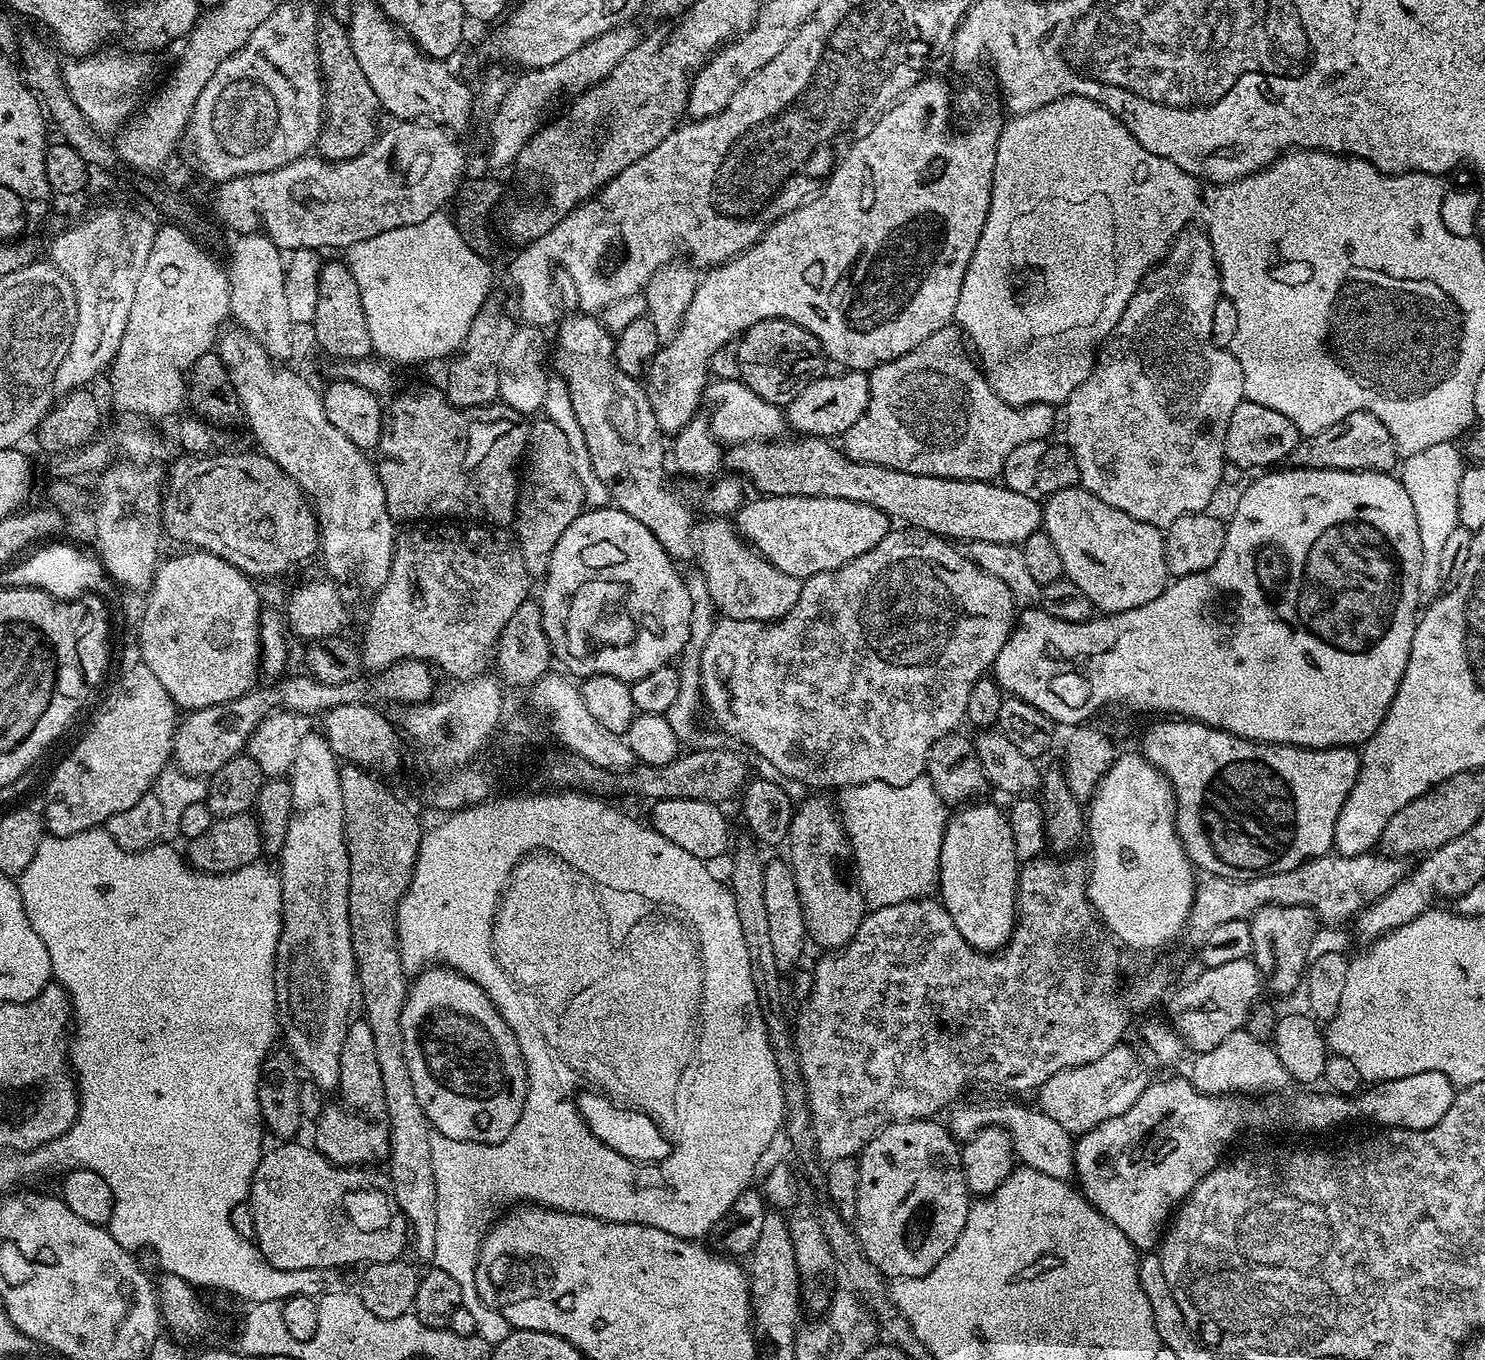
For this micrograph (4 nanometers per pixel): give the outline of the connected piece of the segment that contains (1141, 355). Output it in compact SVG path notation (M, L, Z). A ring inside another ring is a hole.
M1185 230L1173 239L1165 257L1159 264L1146 273L1143 280L1136 288L1136 293L1130 298L1126 310L1122 310L1122 318L1114 326L1112 335L1099 345L1092 372L1070 394L1066 401L1066 407L1062 412L1062 424L1068 427L1066 443L1074 454L1074 462L1078 462L1078 474L1080 475L1079 487L1084 488L1090 494L1094 494L1106 506L1114 506L1114 510L1122 510L1130 514L1138 522L1153 524L1156 528L1167 530L1178 518L1190 516L1193 512L1205 511L1208 503L1216 496L1216 487L1224 476L1226 461L1224 458L1224 443L1226 442L1226 426L1230 426L1230 414L1234 414L1234 406L1245 399L1244 379L1240 363L1236 361L1231 351L1223 352L1212 345L1212 319L1216 316L1216 303L1222 300L1220 290L1220 272L1216 268L1216 260L1212 257L1212 247L1208 237L1203 231L1191 232ZM1184 336L1188 336L1188 348L1183 348L1180 343Z

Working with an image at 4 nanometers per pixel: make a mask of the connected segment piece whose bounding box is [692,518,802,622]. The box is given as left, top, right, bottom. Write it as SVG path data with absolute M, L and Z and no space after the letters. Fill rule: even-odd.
M708 518L692 529L692 540L704 540L708 548L708 560L720 564L720 568L708 568L702 583L708 587L707 599L729 620L762 620L771 622L792 609L800 597L801 577L791 576L775 568L755 548L738 535L735 527L724 518Z

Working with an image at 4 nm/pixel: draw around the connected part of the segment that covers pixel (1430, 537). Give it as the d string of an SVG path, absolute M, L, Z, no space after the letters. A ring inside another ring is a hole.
M1449 442L1430 446L1427 452L1419 452L1407 457L1398 472L1398 479L1414 502L1414 514L1418 518L1418 538L1422 538L1422 562L1420 563L1420 604L1427 606L1441 595L1442 581L1438 561L1442 546L1450 533L1458 527L1458 482L1462 471L1460 456L1456 453L1455 443Z

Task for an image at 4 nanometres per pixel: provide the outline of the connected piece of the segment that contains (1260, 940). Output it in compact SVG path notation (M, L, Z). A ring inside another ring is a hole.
M1267 904L1262 906L1262 910L1255 912L1250 917L1250 934L1252 935L1251 959L1256 961L1256 968L1260 971L1261 981L1276 996L1288 996L1295 988L1301 987L1306 975L1306 969L1313 955L1312 943L1316 940L1316 928L1318 921L1315 914L1306 906L1278 906L1277 904Z

